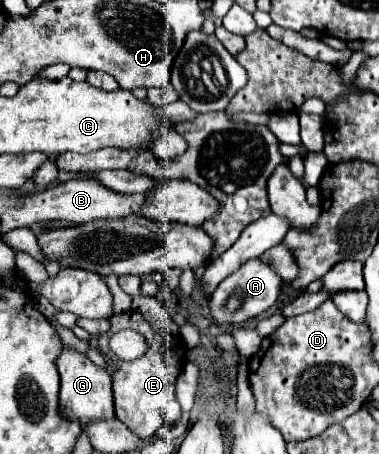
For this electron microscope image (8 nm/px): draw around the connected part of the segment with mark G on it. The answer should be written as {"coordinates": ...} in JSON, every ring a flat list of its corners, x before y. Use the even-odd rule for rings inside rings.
{"coordinates":[[63,346,59,358,57,358,57,370,61,374,61,414,69,420,77,418,81,424,91,422,95,418,111,418,113,414,113,390,111,390,111,376,95,366,83,352]]}

